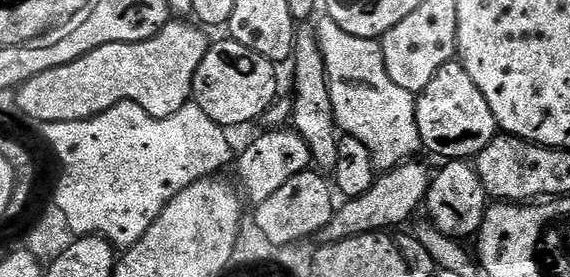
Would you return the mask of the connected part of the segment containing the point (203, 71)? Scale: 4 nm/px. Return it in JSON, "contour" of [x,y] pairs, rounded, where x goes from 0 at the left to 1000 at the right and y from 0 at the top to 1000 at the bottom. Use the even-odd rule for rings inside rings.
{"contour":[[[404,141],[384,148],[379,162],[375,152],[365,173],[360,213],[353,213],[353,242],[346,242],[346,271],[339,285],[340,375],[349,379],[374,444],[393,458],[433,451],[453,422],[456,433],[491,347],[482,249],[484,224],[451,199],[451,184],[437,184],[437,170],[423,155]]]}

